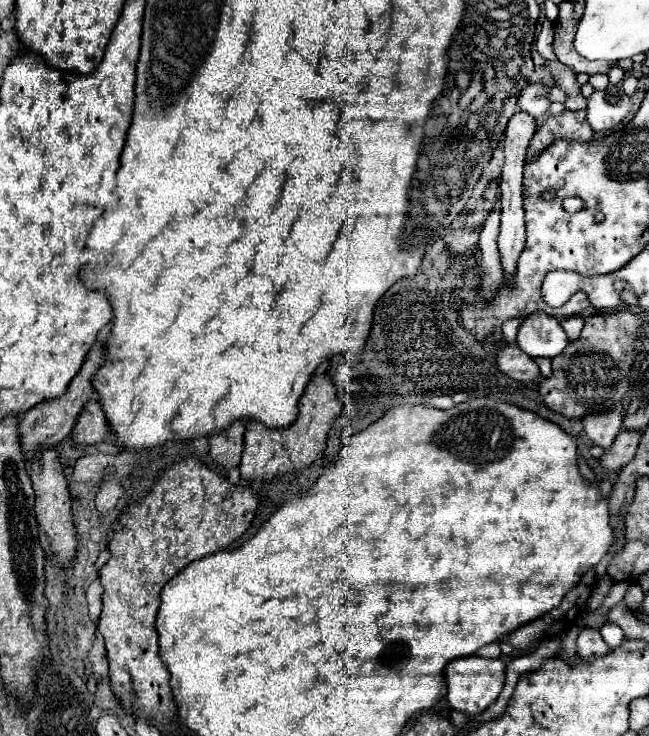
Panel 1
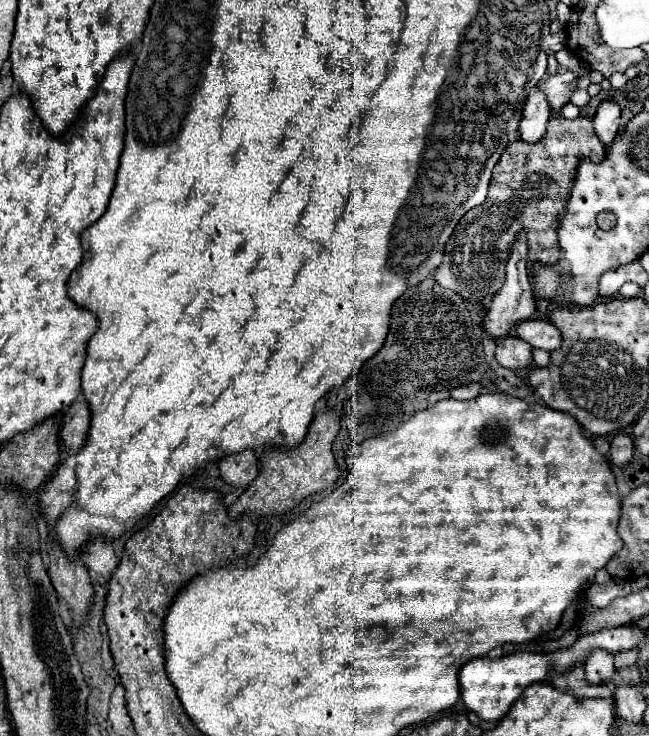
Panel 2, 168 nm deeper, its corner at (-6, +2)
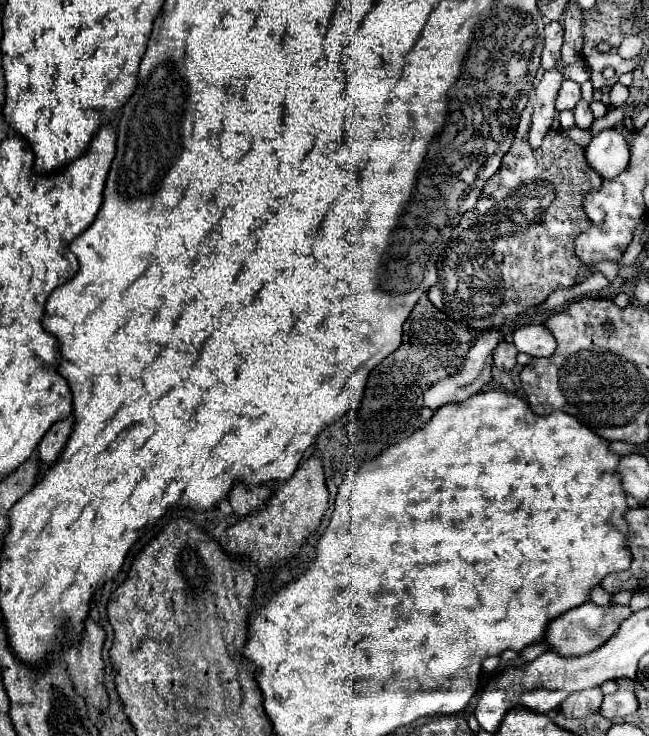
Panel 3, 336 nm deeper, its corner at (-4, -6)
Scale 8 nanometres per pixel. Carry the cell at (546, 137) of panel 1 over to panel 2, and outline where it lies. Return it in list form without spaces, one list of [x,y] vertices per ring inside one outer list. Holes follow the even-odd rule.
[[[555,115],[549,119],[547,133],[541,141],[533,145],[525,141],[509,143],[499,165],[493,169],[487,199],[481,207],[475,207],[461,217],[445,245],[443,263],[433,273],[433,279],[473,305],[487,305],[493,293],[505,283],[505,263],[513,239],[517,239],[521,231],[525,231],[527,237],[527,273],[531,279],[535,263],[557,263],[557,221],[565,215],[565,199],[569,199],[577,163],[581,163],[581,159],[591,159],[593,163],[605,159],[605,147],[597,139],[589,117],[569,121],[563,115]]]

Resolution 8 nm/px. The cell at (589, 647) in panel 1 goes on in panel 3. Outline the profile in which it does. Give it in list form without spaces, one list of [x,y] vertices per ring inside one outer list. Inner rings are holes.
[[[591,687],[591,689],[583,689],[577,693],[571,693],[563,703],[561,703],[561,711],[567,717],[587,717],[589,713],[597,711],[601,707],[603,701],[603,691],[601,687]]]

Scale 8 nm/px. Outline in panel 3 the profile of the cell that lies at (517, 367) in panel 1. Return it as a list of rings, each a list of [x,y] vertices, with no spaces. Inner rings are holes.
[[[503,341],[495,351],[493,351],[493,365],[501,371],[511,371],[517,367],[517,349],[513,343]]]

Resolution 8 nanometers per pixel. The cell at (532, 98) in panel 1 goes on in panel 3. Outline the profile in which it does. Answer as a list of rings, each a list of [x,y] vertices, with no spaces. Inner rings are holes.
[[[563,81],[555,107],[557,107],[557,111],[571,111],[579,103],[579,99],[581,99],[579,83],[575,83],[575,81]]]

